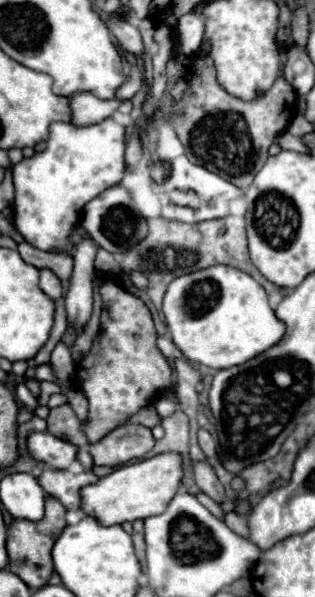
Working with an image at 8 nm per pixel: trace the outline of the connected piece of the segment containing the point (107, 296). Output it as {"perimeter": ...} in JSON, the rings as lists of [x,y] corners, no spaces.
{"perimeter":[[[114,279],[100,287],[102,319],[92,349],[78,361],[76,385],[88,399],[88,421],[84,425],[88,441],[96,443],[112,429],[124,425],[128,417],[148,407],[152,399],[172,385],[172,369],[156,347],[156,329],[150,309],[142,299],[128,293]]]}

